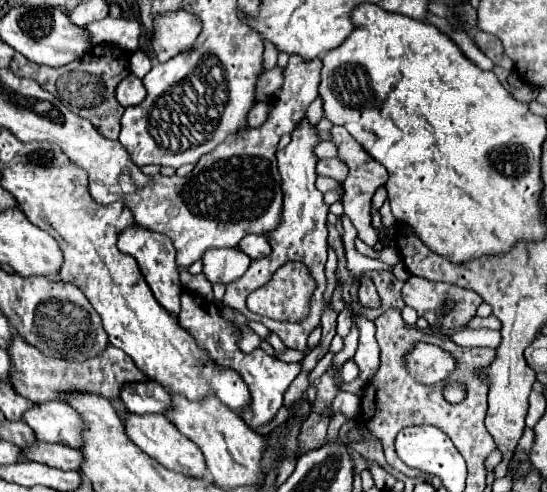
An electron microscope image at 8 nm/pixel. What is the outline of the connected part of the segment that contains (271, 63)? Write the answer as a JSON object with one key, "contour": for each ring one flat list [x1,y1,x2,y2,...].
{"contour":[[265,44,265,52,263,52,263,70,261,72,267,72,271,68,277,66,277,52,273,52,273,46,271,44]]}

